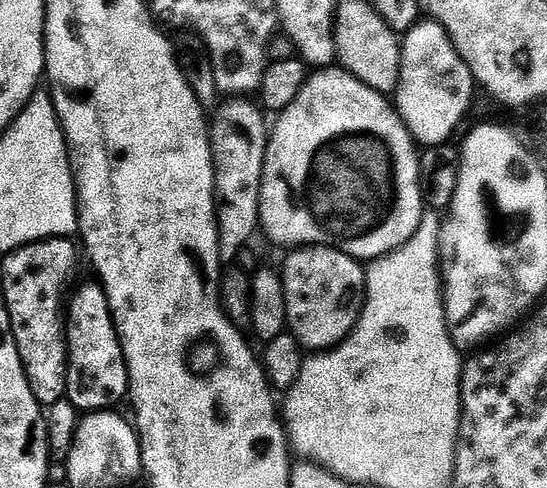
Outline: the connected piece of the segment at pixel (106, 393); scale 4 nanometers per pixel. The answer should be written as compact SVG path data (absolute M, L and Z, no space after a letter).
M91 280L71 291L66 302L68 340L68 393L81 412L108 412L128 398L128 369L120 337L110 312L108 297L99 281Z

